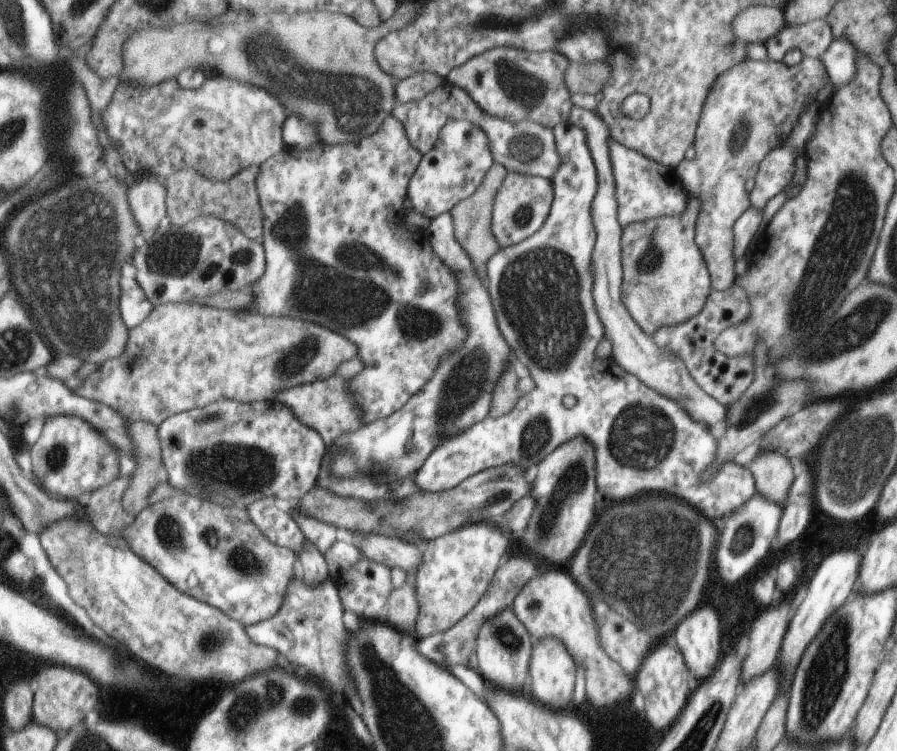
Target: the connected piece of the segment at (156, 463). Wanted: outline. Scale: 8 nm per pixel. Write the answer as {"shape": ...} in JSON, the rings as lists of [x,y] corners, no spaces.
{"shape":[[[134,422],[130,424],[130,434],[136,444],[136,452],[130,456],[134,458],[136,470],[132,474],[124,504],[128,513],[139,517],[153,508],[150,498],[165,481],[161,478],[163,451],[156,424]]]}

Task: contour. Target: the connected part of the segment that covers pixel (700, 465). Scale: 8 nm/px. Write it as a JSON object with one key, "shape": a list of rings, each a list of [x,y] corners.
{"shape":[[[570,121],[553,128],[557,149],[561,153],[561,166],[550,178],[555,195],[552,212],[548,220],[536,234],[525,238],[517,245],[500,249],[488,262],[484,270],[484,281],[488,286],[497,322],[508,344],[519,360],[530,370],[534,380],[534,390],[523,394],[516,402],[514,410],[504,416],[486,417],[484,421],[472,425],[462,434],[448,436],[442,446],[438,446],[421,469],[413,476],[422,492],[442,492],[456,489],[483,470],[516,464],[527,470],[549,457],[556,449],[574,438],[586,438],[597,449],[598,488],[610,490],[610,500],[628,500],[638,492],[656,490],[654,494],[678,496],[698,506],[708,518],[720,518],[722,514],[736,510],[748,498],[754,496],[752,472],[734,464],[724,462],[712,480],[702,482],[702,472],[716,458],[716,436],[712,436],[709,426],[696,422],[681,403],[674,402],[665,394],[660,394],[635,374],[620,368],[611,358],[596,358],[596,346],[604,336],[604,326],[598,318],[593,297],[593,280],[590,260],[596,244],[594,224],[592,224],[592,201],[596,196],[596,169],[593,153],[588,143],[588,135],[582,127]]]}

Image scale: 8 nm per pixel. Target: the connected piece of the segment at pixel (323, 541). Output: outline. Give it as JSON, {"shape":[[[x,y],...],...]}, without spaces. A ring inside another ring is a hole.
{"shape":[[[291,509],[291,516],[297,521],[297,524],[301,527],[304,535],[310,542],[314,542],[314,546],[326,556],[332,546],[338,541],[338,530],[337,526],[332,526],[332,524],[326,524],[318,518],[312,518],[300,510]]]}

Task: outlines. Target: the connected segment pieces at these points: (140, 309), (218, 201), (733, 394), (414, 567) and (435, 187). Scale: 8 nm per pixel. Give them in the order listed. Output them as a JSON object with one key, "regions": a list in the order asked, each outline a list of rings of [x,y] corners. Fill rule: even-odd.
{"regions":[[[[127,260],[124,264],[124,277],[121,277],[121,285],[121,311],[126,324],[134,331],[151,318],[155,306],[149,294],[146,294],[142,288],[141,282],[138,282],[138,268],[134,266],[132,260]]],[[[262,164],[260,166],[250,166],[249,169],[226,182],[210,180],[204,174],[200,174],[196,168],[186,168],[170,175],[165,179],[165,182],[169,189],[169,216],[173,228],[186,226],[188,222],[205,215],[214,215],[241,227],[250,238],[262,240],[265,236],[265,224],[264,210],[262,210],[260,193],[257,187],[260,172],[262,172]]],[[[735,284],[726,290],[712,290],[705,302],[704,308],[696,317],[681,325],[664,326],[653,336],[653,340],[659,347],[669,347],[676,356],[688,367],[698,386],[716,402],[722,402],[724,406],[734,406],[749,390],[748,386],[754,381],[756,372],[755,363],[749,359],[731,359],[716,349],[716,340],[729,329],[730,326],[741,325],[753,314],[753,304],[749,293],[744,287]]],[[[353,533],[353,536],[362,555],[372,562],[388,566],[390,570],[399,568],[408,574],[417,572],[422,566],[423,547],[419,545],[380,534]]],[[[467,120],[449,121],[432,150],[423,154],[417,172],[410,178],[407,197],[410,206],[426,218],[452,213],[459,202],[470,198],[493,168],[493,151],[485,130]]]]}

